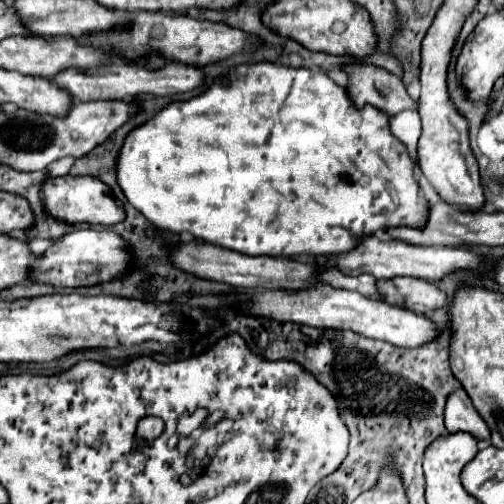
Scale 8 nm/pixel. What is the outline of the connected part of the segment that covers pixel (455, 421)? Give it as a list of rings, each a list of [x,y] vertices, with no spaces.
[[[455,389],[445,403],[445,427],[447,431],[467,431],[477,439],[487,439],[489,429],[475,411],[469,395],[463,389]]]

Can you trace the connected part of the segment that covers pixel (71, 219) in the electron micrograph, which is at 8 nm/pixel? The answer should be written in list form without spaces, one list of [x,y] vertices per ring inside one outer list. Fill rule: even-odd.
[[[47,177],[43,181],[43,191],[41,191],[41,199],[43,199],[43,209],[45,215],[75,225],[75,223],[89,223],[89,225],[103,225],[103,227],[111,227],[117,225],[119,221],[125,219],[125,211],[123,207],[113,199],[111,189],[101,183],[95,177]]]

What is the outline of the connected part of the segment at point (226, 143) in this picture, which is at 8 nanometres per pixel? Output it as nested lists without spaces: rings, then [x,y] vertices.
[[[269,61],[241,63],[233,69],[227,87],[215,79],[211,87],[189,99],[189,101],[171,101],[161,111],[155,113],[149,121],[129,131],[119,155],[115,157],[117,183],[123,189],[127,201],[143,213],[153,225],[171,233],[189,233],[195,239],[209,241],[213,245],[233,249],[247,255],[271,255],[271,257],[293,257],[293,255],[333,255],[345,253],[359,243],[363,235],[373,235],[379,229],[387,227],[423,227],[427,219],[427,201],[419,197],[419,185],[413,179],[413,161],[407,155],[405,145],[395,139],[389,131],[387,115],[377,111],[371,105],[357,109],[347,97],[345,87],[333,83],[327,73],[311,71],[307,67],[287,67]]]

